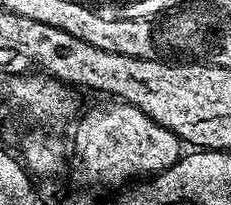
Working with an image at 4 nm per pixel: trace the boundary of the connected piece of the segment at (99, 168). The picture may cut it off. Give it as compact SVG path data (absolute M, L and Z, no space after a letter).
M109 102L93 108L77 124L77 133L73 140L77 143L77 164L89 184L98 184L101 188L117 188L128 182L132 176L152 178L159 172L166 172L172 164L177 163L183 155L183 141L174 132L159 126L143 110L124 102Z

